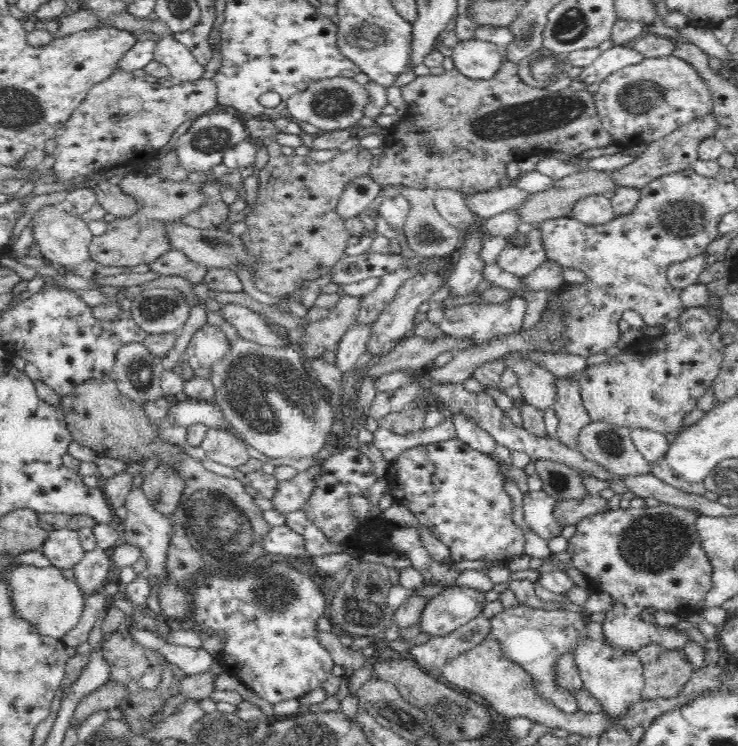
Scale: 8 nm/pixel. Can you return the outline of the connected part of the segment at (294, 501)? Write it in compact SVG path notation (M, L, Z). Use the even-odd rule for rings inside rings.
M316 458L308 470L298 472L289 480L280 481L278 492L271 499L273 508L284 515L293 510L302 509L302 506L310 500L312 492L316 490L320 476L324 474L322 462L324 458Z

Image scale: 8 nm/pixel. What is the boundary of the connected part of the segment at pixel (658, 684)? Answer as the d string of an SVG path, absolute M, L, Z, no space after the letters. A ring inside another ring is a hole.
M662 649L657 660L643 666L641 701L678 696L693 672L683 649Z

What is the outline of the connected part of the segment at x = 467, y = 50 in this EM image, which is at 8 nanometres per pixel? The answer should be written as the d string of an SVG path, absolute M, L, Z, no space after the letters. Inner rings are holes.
M486 39L459 40L453 47L451 57L455 69L475 80L488 80L496 74L503 61L502 48Z

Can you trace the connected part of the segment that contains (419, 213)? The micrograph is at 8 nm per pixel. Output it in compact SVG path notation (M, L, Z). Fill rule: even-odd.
M403 185L400 186L400 190L402 192L416 192L412 198L405 196L410 203L410 212L403 226L408 250L421 257L441 257L459 250L462 246L463 235L454 226L451 226L436 210L433 201L435 189L417 189Z

